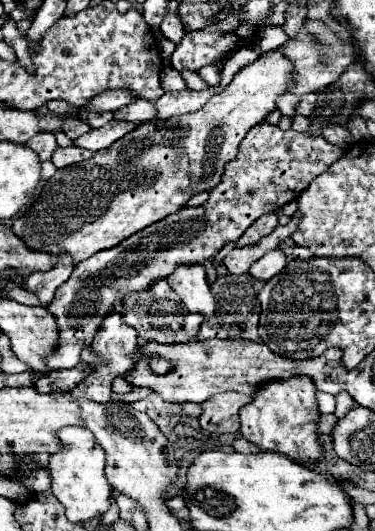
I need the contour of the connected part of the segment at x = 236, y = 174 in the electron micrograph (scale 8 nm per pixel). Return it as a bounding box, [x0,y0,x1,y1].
[46,121,344,369]

